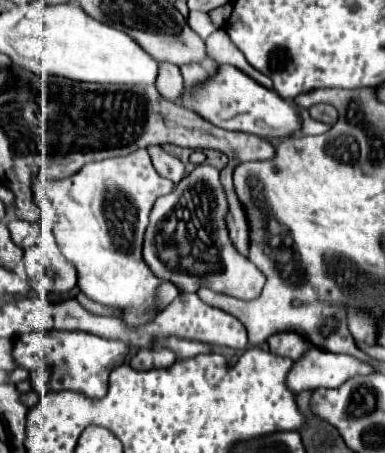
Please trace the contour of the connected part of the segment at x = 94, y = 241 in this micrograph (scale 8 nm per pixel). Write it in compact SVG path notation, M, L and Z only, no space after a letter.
M137 150L129 156L85 164L77 174L73 174L73 178L45 180L43 186L47 190L49 200L57 208L57 216L59 216L59 220L55 224L57 244L59 244L63 256L77 268L81 292L95 302L121 310L123 316L119 316L119 318L129 328L137 328L137 326L143 326L143 324L149 324L151 320L155 320L155 316L159 312L157 310L157 290L163 284L163 280L157 278L143 260L143 254L141 254L143 238L145 238L145 230L149 226L149 214L153 210L155 200L163 194L169 194L175 184L157 174L147 150Z

